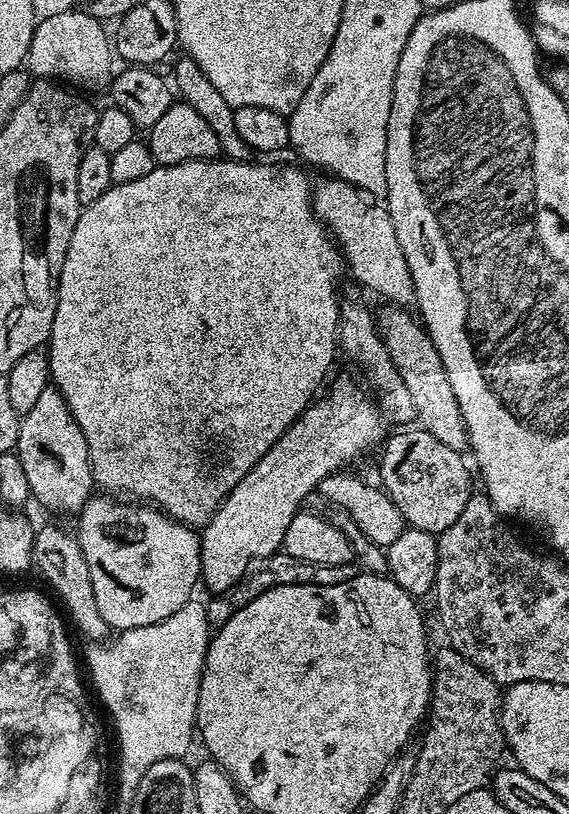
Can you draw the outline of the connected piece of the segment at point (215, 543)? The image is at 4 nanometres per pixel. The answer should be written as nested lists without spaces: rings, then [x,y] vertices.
[[[340,380],[324,397],[308,405],[308,409],[301,414],[294,423],[262,454],[262,458],[230,490],[230,494],[218,506],[218,510],[203,525],[199,533],[200,538],[200,574],[203,587],[209,588],[209,593],[219,594],[230,590],[243,576],[261,560],[281,551],[286,526],[294,522],[297,512],[301,511],[304,499],[319,489],[322,478],[341,471],[351,460],[359,458],[363,452],[379,445],[385,439],[386,421],[380,414],[380,409],[373,397],[363,387],[359,388],[352,380]]]

